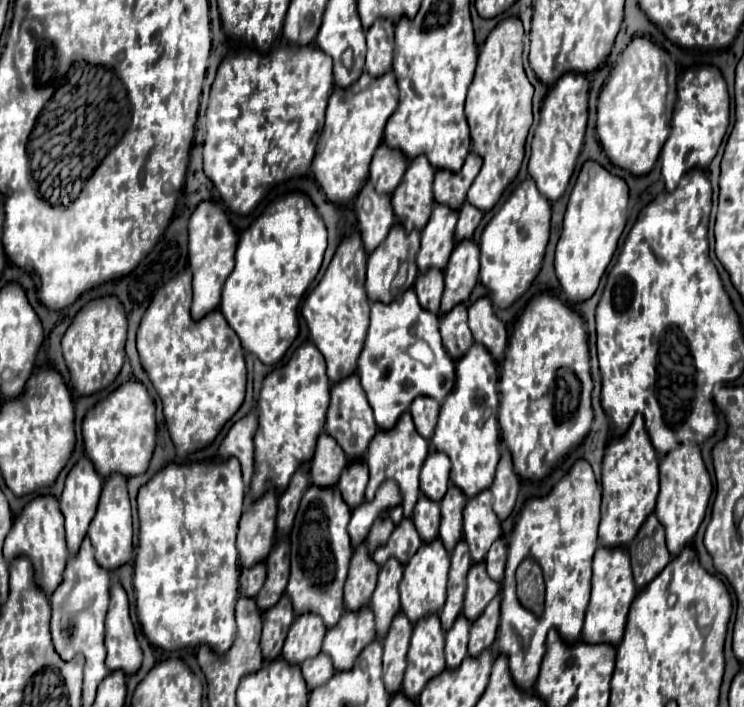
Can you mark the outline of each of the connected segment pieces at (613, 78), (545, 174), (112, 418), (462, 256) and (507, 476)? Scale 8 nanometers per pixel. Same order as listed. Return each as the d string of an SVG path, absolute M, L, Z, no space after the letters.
M634 37L622 51L622 59L600 91L596 121L598 139L614 165L628 169L632 175L644 175L654 167L670 133L670 117L676 105L676 81L676 63L648 37Z
M568 71L550 87L548 95L542 101L542 117L532 139L532 155L528 171L538 185L538 191L550 201L562 197L574 173L588 119L588 89L590 83L584 73Z
M128 379L108 397L98 401L82 421L82 437L86 455L92 459L100 475L122 473L126 477L140 475L148 469L154 445L156 445L156 421L154 401L140 381Z
M472 239L462 241L462 245L454 247L448 265L444 269L444 295L440 313L446 313L454 305L468 301L478 281L478 269L480 269L478 253L480 249Z
M502 449L502 457L496 469L496 477L490 485L492 491L492 507L500 521L504 521L514 507L516 495L520 489L520 477L514 473L514 463L508 449Z

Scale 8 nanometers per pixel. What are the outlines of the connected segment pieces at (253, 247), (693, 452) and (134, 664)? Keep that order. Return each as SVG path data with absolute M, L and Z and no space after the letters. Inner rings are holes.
M294 191L286 193L278 199L274 199L252 223L250 227L240 235L236 255L234 255L234 269L228 275L224 289L222 289L222 301L220 311L226 317L228 325L236 331L236 335L242 341L242 347L250 353L254 353L262 363L272 365L284 357L288 347L298 335L298 305L314 281L314 277L320 271L322 259L326 249L326 225L322 217L318 215L314 203L306 193Z
M682 443L676 445L670 453L660 457L660 493L654 513L666 529L666 545L672 555L680 553L680 549L694 539L704 519L710 493L712 493L712 481L704 467L698 445Z
M118 579L110 585L110 609L106 613L106 667L134 673L140 669L142 651L134 635L134 625L128 615L126 591Z

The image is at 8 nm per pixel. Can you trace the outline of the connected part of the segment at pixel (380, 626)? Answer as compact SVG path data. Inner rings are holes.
M390 557L390 561L386 561L386 565L380 567L378 583L370 601L372 611L376 615L378 639L386 635L392 617L400 609L400 595L398 595L400 581L402 581L402 563L396 557Z

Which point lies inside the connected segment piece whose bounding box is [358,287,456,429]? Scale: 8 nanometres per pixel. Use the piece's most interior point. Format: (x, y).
(391, 378)

